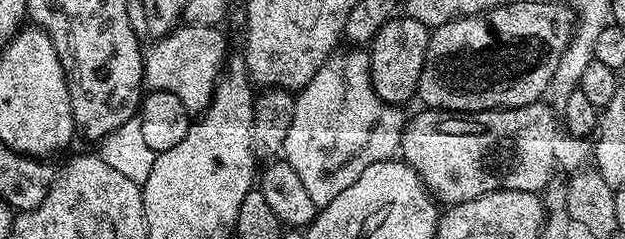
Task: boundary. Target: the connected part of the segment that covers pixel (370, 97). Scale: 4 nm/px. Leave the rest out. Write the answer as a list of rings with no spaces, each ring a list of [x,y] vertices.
[[[348,48],[348,53],[336,52],[309,79],[304,89],[298,90],[293,111],[293,123],[289,127],[289,135],[283,140],[282,156],[291,164],[293,171],[305,183],[305,191],[309,191],[309,199],[317,207],[329,204],[345,187],[353,187],[357,179],[365,171],[365,167],[373,167],[378,161],[390,161],[400,152],[399,140],[403,137],[405,124],[404,110],[397,105],[387,105],[373,91],[371,82],[371,58],[362,48]]]

